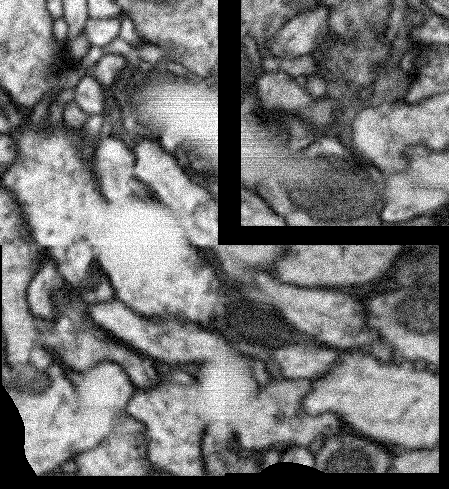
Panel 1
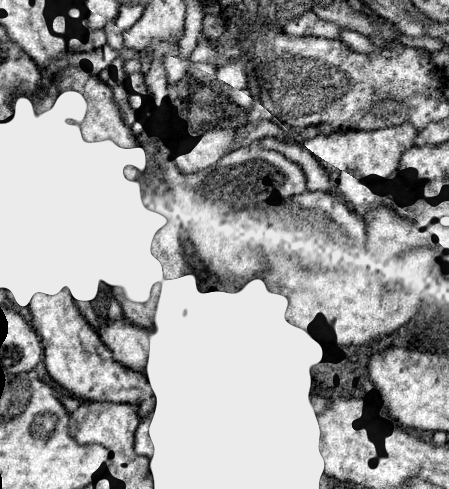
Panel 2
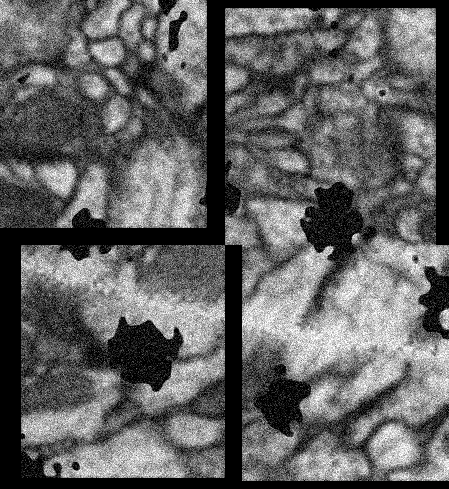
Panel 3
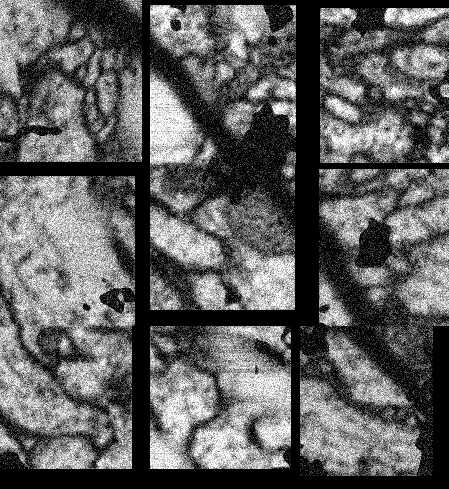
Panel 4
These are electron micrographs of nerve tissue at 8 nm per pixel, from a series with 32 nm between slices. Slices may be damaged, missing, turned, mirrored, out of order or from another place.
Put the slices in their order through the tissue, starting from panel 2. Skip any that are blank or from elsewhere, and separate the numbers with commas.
2, 4, 3, 1

